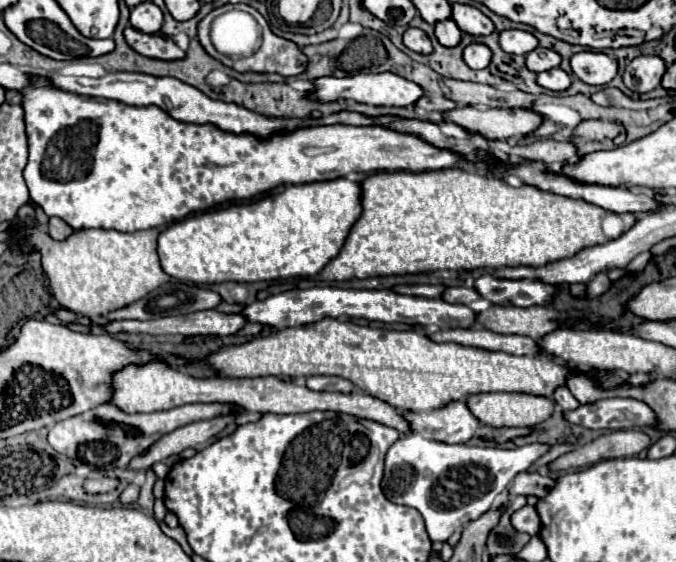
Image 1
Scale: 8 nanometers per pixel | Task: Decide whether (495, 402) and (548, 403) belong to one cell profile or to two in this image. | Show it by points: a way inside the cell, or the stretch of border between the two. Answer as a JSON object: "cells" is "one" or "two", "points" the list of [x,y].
{"cells":"one","points":[[522,402]]}

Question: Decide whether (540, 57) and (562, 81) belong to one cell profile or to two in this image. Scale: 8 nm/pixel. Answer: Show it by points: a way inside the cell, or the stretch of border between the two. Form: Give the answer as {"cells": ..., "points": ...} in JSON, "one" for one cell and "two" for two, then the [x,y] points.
{"cells":"two","points":[[537,74],[543,73],[544,71],[549,71],[550,69],[555,69],[556,67],[560,66]]}

